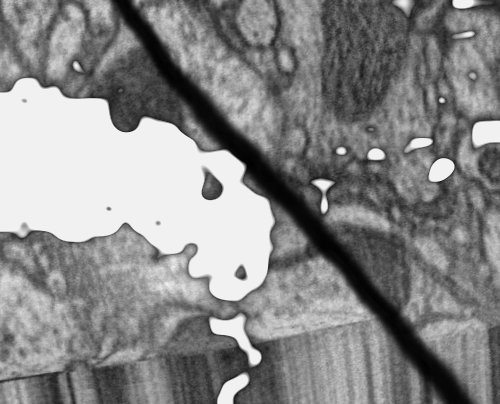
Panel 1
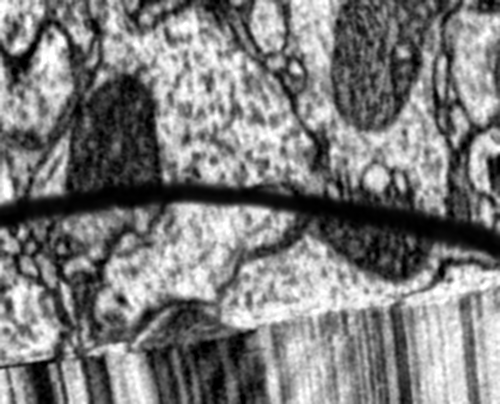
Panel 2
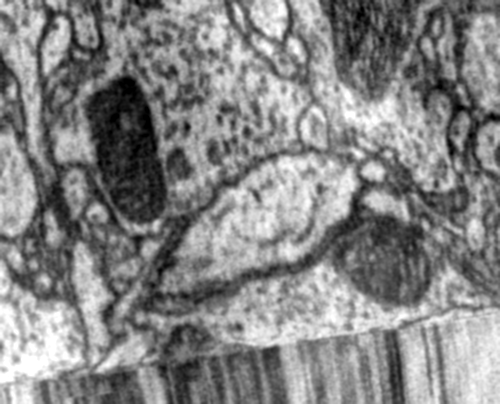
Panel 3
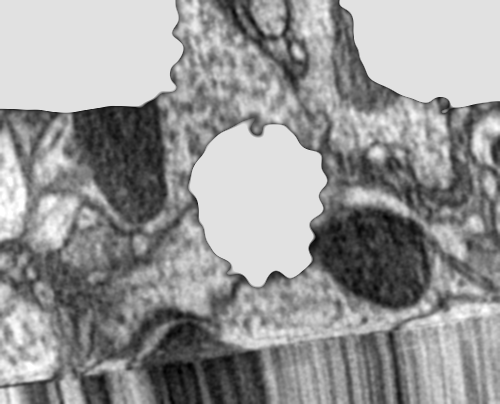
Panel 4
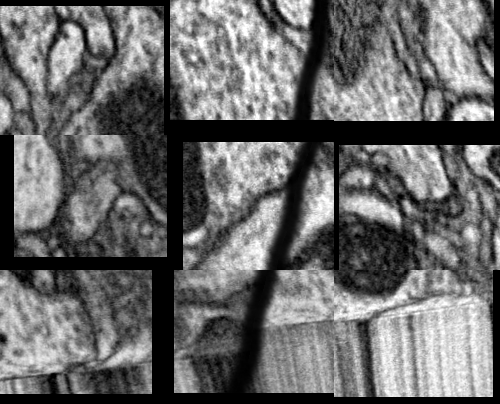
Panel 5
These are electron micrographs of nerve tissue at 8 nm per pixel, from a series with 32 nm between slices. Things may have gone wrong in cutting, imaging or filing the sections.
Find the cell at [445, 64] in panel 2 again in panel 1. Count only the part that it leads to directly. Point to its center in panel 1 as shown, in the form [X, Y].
[433, 45]

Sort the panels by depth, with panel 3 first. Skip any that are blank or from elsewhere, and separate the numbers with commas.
3, 5, 1, 4, 2

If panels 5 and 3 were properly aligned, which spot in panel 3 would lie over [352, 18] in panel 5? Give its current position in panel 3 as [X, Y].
[383, 36]

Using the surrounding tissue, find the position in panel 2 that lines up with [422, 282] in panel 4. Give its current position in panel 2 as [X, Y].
[424, 249]

